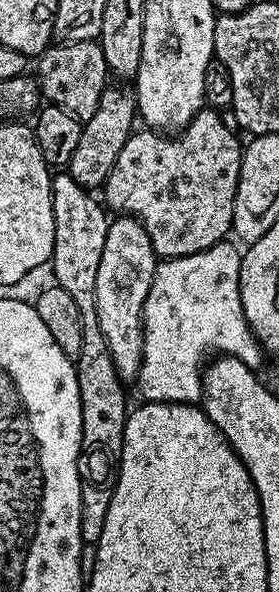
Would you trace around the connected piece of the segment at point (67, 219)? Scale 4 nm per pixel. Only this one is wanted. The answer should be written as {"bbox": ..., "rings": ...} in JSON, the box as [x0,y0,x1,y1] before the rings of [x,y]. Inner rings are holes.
{"bbox":[49,172,129,544],"rings":[[[66,172],[56,173],[51,179],[55,243],[49,270],[55,273],[54,285],[65,288],[65,292],[73,296],[73,301],[81,311],[81,324],[85,332],[77,359],[77,373],[83,421],[79,445],[81,536],[87,544],[98,543],[105,528],[105,516],[109,516],[109,504],[119,479],[119,461],[123,455],[123,437],[129,413],[127,394],[123,391],[124,379],[117,372],[113,356],[105,344],[105,336],[101,336],[101,328],[97,324],[97,264],[101,264],[101,251],[105,249],[109,214],[104,203],[91,194],[94,193],[88,187],[77,184],[77,180],[73,180],[73,176]]]}

